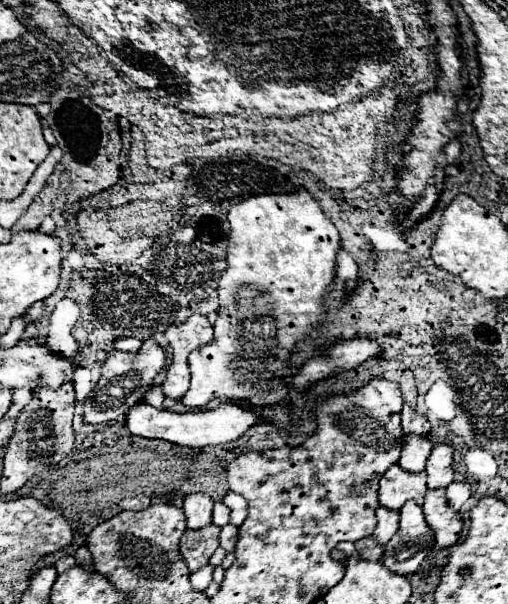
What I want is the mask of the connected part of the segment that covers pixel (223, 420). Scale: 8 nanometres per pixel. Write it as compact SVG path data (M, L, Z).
M137 402L127 410L127 420L125 426L129 434L133 436L143 436L143 438L161 438L173 444L181 446L191 446L191 448L203 448L203 446L217 446L225 442L237 440L247 428L251 428L257 422L257 414L243 410L241 406L233 402L223 402L215 410L193 410L185 414L169 412L169 410L157 410L149 406L147 402Z

